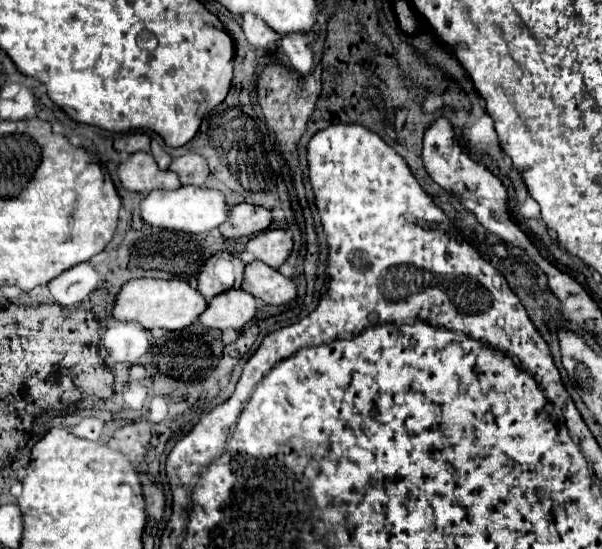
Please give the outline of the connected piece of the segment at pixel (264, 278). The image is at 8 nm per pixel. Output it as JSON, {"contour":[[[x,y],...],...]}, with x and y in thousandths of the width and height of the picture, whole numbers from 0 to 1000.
{"contour":[[[420,474],[407,485],[400,528],[437,546],[440,554],[477,554],[493,539],[493,525],[483,506],[473,506],[457,488]]]}

